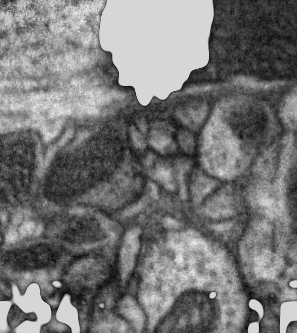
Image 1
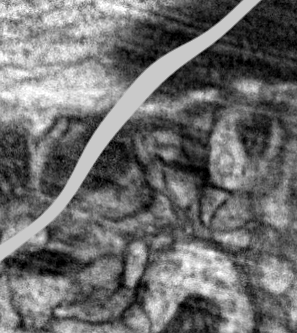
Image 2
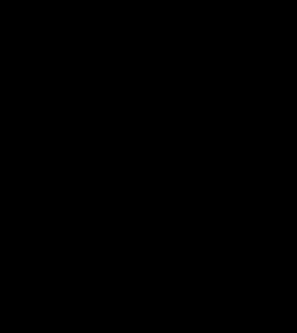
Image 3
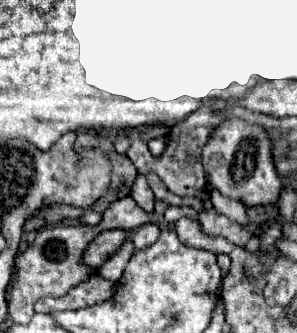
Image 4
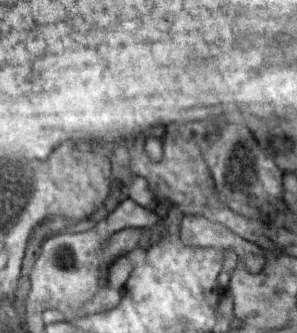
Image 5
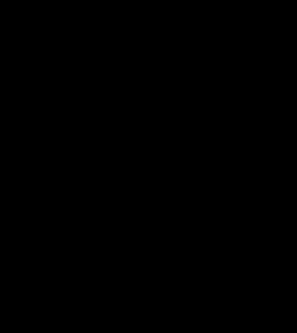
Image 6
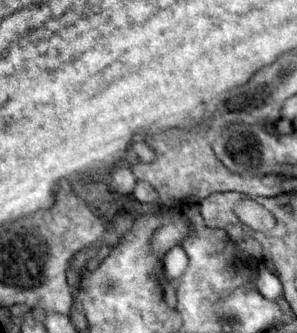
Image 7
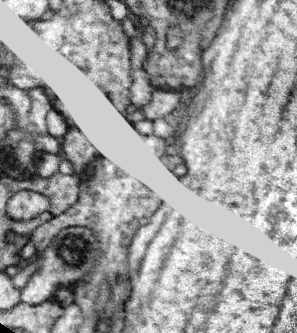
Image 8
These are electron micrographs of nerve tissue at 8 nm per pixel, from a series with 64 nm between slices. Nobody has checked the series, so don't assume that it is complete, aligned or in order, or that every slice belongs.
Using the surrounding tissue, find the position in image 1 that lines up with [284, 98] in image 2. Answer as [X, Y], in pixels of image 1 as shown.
[281, 94]

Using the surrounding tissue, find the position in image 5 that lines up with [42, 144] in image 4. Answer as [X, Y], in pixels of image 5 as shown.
[41, 152]

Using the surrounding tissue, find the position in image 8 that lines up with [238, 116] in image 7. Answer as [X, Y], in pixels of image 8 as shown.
[107, 275]

